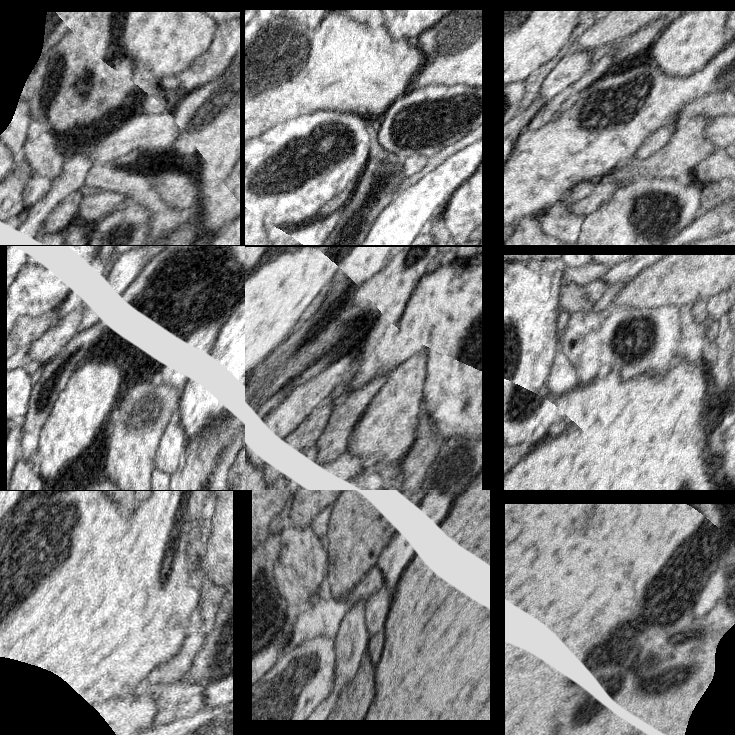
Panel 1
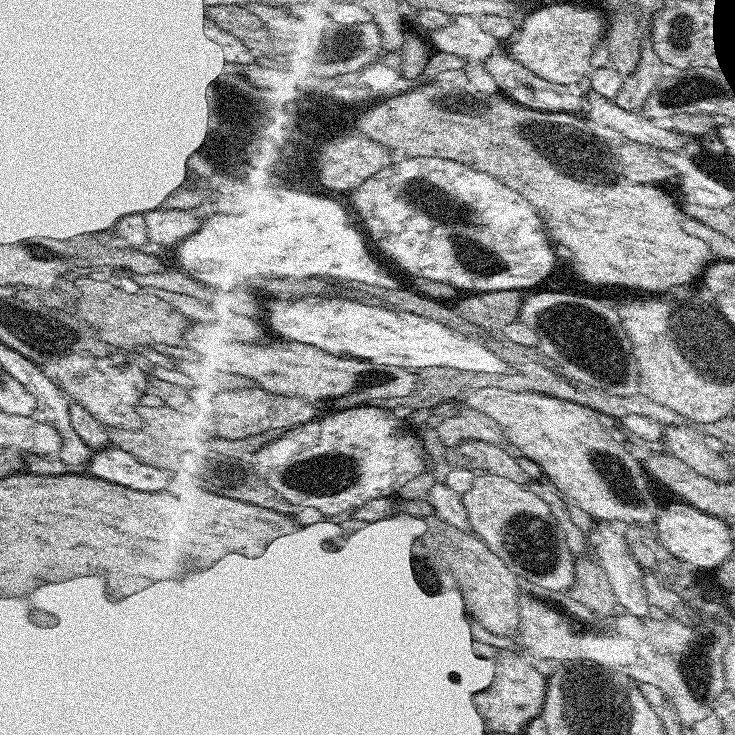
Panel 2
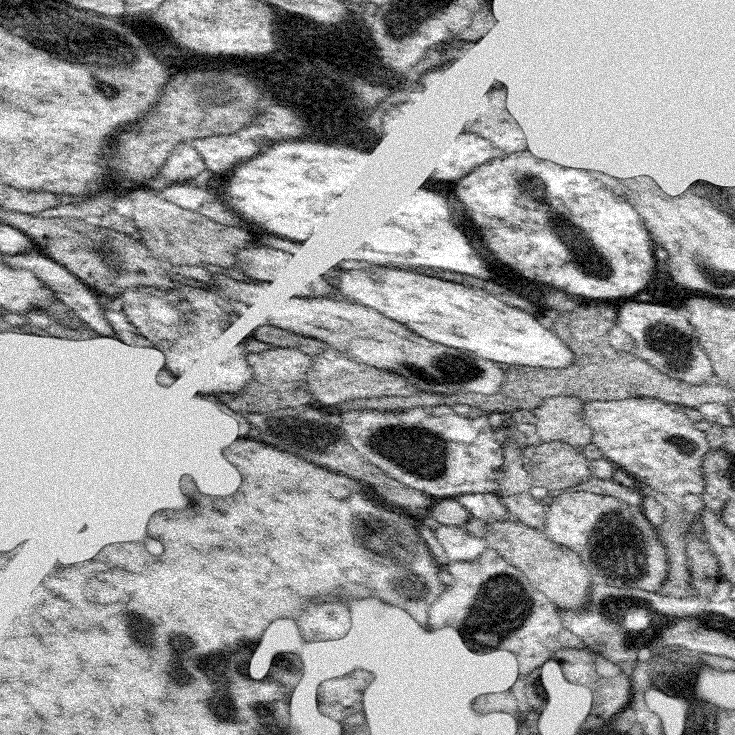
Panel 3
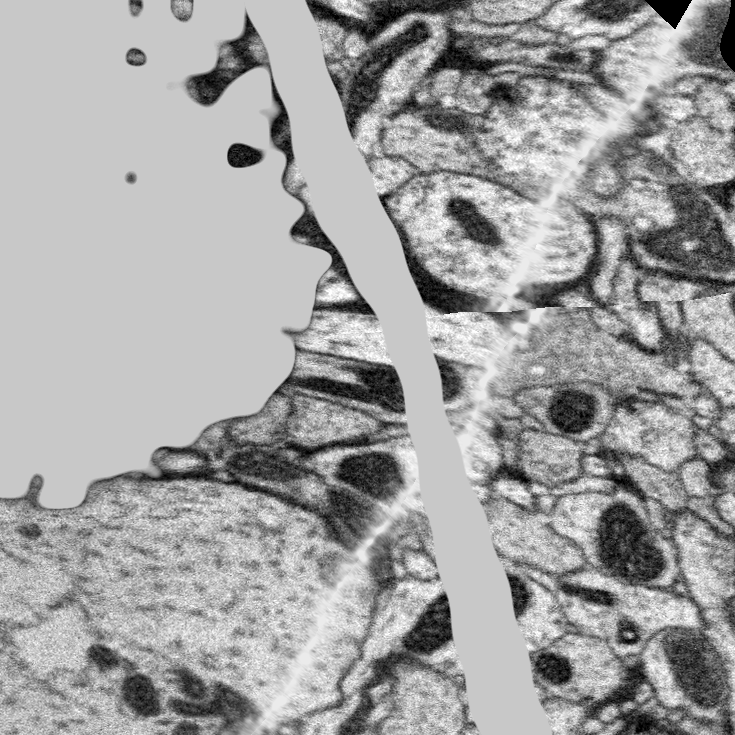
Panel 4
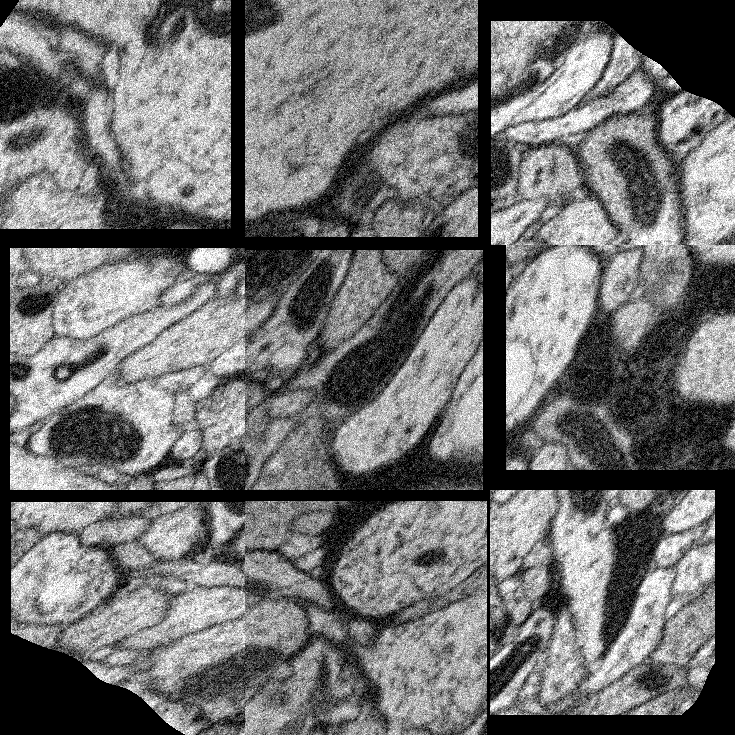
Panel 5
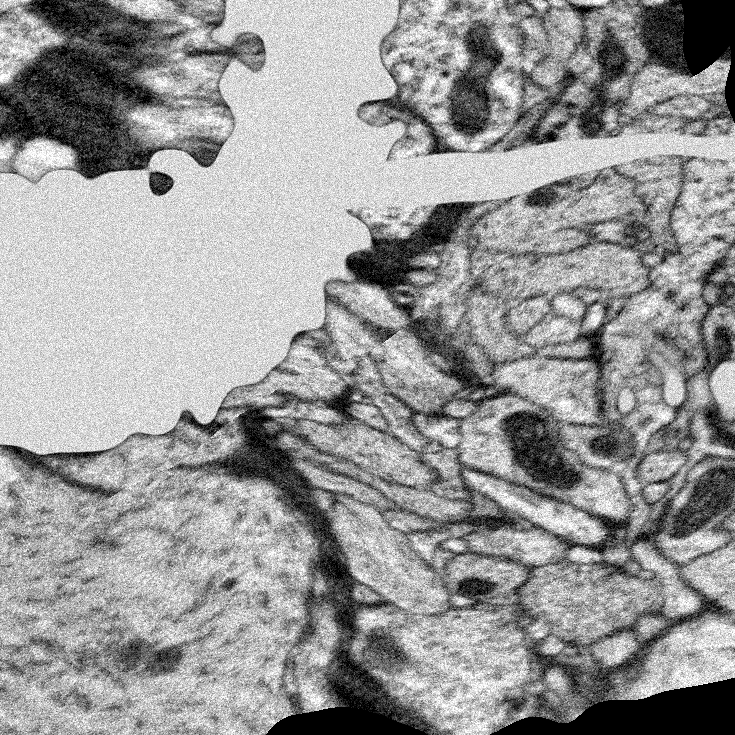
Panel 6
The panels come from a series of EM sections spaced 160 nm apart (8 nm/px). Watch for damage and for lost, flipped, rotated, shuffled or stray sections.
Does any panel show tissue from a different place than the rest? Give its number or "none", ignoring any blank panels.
none

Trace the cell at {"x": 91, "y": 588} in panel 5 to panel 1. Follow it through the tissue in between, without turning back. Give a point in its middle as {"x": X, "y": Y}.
{"x": 684, "y": 48}

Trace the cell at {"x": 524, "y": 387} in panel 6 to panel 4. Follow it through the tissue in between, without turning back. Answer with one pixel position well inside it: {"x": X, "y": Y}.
{"x": 705, "y": 558}

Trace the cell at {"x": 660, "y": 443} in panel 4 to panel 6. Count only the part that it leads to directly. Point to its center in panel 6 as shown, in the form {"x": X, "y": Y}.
{"x": 551, "y": 328}

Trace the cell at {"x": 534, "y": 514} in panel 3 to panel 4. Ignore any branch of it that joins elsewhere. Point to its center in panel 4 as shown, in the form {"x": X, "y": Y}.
{"x": 505, "y": 485}

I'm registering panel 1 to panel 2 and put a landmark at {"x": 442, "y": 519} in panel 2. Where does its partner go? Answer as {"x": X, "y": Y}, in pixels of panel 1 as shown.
{"x": 603, "y": 294}

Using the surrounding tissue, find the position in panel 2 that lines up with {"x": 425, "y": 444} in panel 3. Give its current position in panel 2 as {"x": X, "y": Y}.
{"x": 321, "y": 464}

